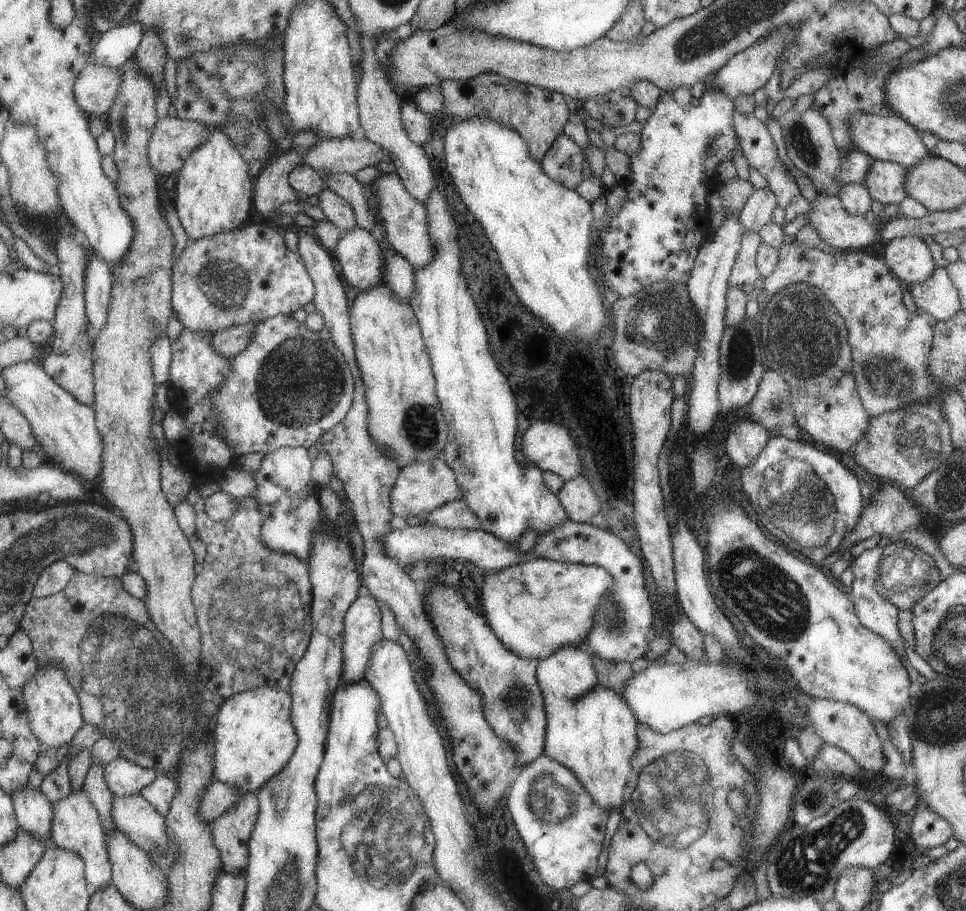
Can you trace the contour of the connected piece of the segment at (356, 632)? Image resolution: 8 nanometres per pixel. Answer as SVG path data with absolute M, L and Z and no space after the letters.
M371 594L357 596L344 616L344 680L346 683L364 679L373 647L383 639L379 628L379 608Z

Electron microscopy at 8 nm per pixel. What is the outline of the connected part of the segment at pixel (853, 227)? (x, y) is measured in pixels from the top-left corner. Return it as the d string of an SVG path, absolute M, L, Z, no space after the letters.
M817 193L815 199L810 202L807 213L799 214L791 230L801 224L810 225L818 238L823 240L823 244L827 244L835 251L874 249L874 245L876 245L877 225L866 222L863 217L849 216L849 213L845 212L843 205L840 203L840 198L833 194L825 196L825 194Z

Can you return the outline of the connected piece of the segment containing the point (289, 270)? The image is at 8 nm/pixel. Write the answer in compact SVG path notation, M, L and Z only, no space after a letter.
M263 223L241 225L235 231L190 241L173 264L172 312L184 328L195 332L214 333L241 324L263 322L275 315L290 315L312 300L315 292L315 283L298 253L288 248L273 225Z

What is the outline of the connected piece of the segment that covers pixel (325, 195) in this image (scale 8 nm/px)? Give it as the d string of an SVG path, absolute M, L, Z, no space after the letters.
M324 188L318 194L318 206L323 216L339 230L349 232L356 227L354 212L349 203L329 189Z

